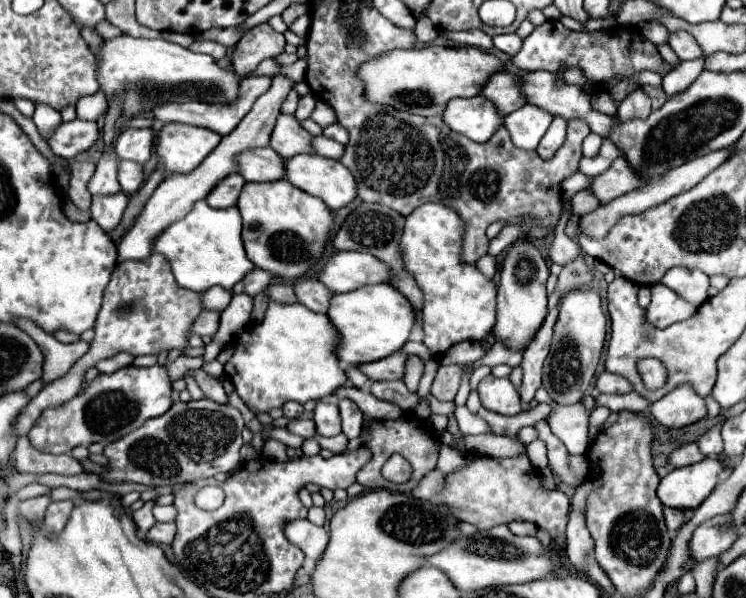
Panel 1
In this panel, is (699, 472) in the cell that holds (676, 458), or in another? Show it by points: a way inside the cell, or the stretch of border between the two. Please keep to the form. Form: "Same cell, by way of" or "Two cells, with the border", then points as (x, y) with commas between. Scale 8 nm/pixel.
Two cells, with the border (670, 470), (697, 462), (700, 463), (700, 461), (710, 457)

